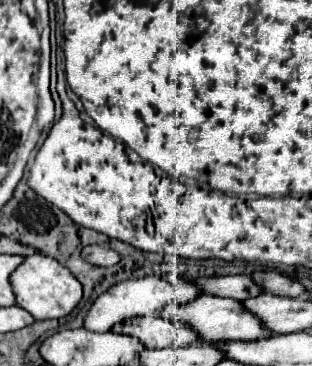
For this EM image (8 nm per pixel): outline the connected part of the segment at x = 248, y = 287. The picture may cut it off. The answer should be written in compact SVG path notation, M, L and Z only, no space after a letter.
M216 276L216 278L200 278L196 280L206 294L234 298L234 300L248 300L254 296L260 296L264 288L256 284L250 276Z

